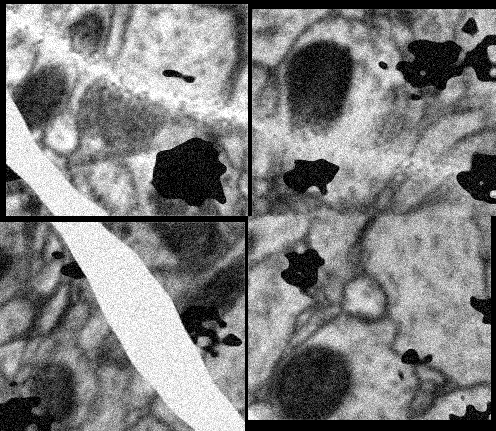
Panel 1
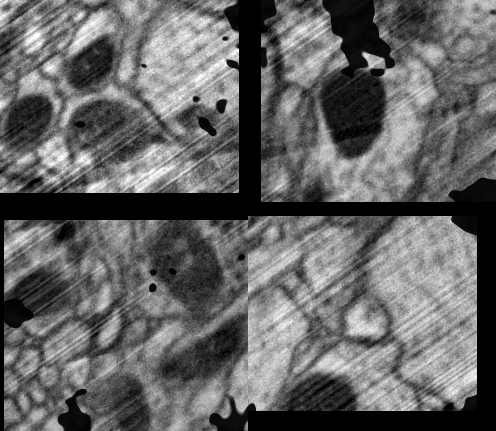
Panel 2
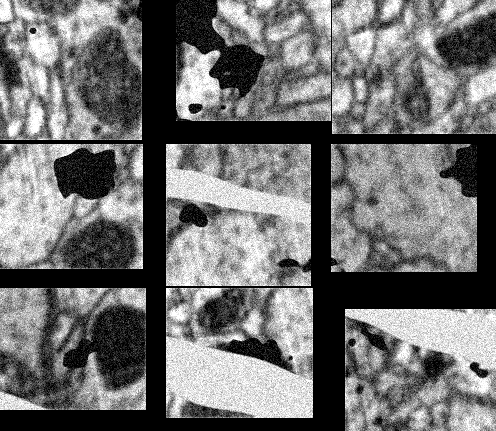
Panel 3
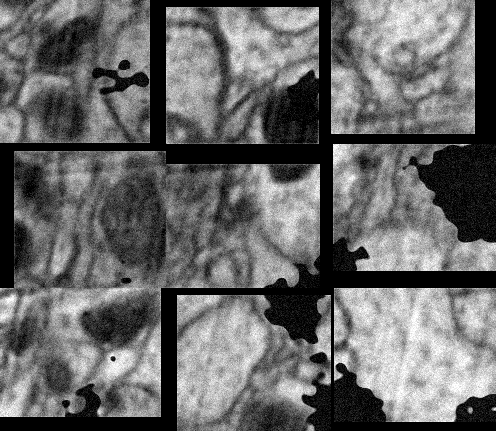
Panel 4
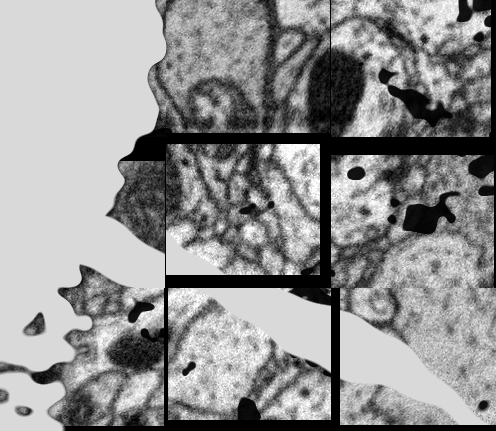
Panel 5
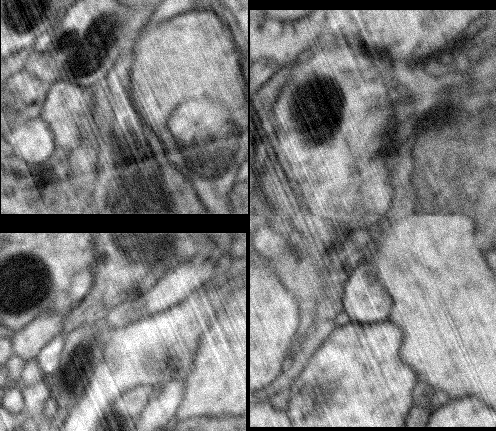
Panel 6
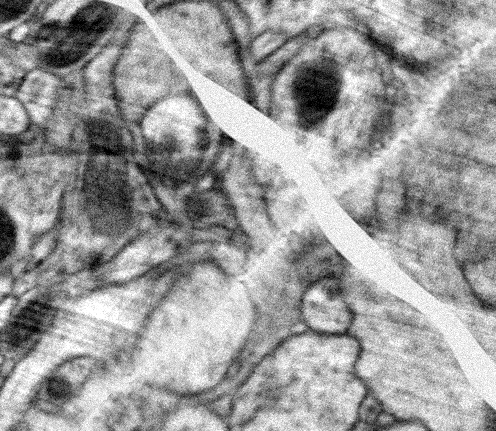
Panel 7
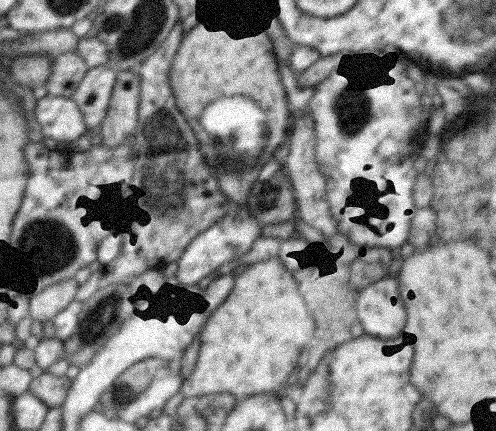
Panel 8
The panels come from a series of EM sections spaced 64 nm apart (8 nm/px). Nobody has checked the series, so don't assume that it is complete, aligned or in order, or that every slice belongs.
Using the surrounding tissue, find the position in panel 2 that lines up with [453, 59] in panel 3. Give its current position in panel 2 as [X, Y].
[171, 382]

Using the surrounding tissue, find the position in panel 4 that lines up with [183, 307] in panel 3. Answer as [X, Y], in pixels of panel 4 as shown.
[21, 38]

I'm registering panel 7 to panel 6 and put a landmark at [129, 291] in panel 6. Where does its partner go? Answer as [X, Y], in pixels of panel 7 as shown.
[87, 260]

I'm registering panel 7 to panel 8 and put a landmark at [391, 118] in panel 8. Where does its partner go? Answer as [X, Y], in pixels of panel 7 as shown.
[354, 107]

